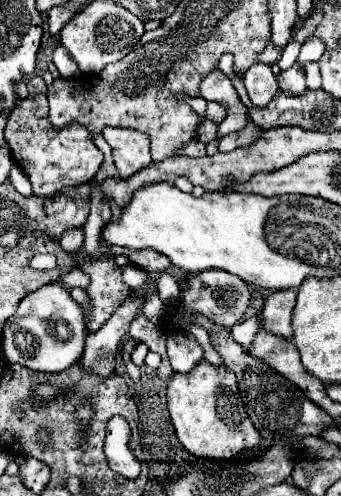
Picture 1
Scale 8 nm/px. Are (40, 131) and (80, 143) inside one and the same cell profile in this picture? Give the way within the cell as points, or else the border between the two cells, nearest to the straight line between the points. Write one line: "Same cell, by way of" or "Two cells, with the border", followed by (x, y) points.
Same cell, by way of (38, 152), (55, 155)

